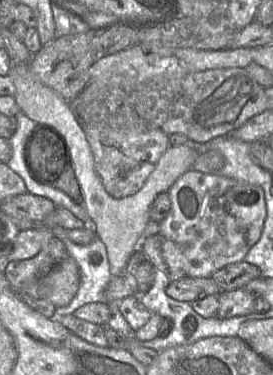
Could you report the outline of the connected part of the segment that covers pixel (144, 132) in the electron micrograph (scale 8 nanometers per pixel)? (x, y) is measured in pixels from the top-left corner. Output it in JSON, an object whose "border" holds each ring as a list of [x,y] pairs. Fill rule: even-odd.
{"border":[[[134,45],[97,58],[90,69],[85,92],[77,101],[76,111],[93,153],[95,171],[105,191],[115,199],[136,194],[169,147],[169,135],[160,129],[126,129],[125,100],[136,86],[153,78],[182,79],[188,74],[206,70],[246,68],[254,61],[255,54],[256,48],[174,48],[146,52]]]}

